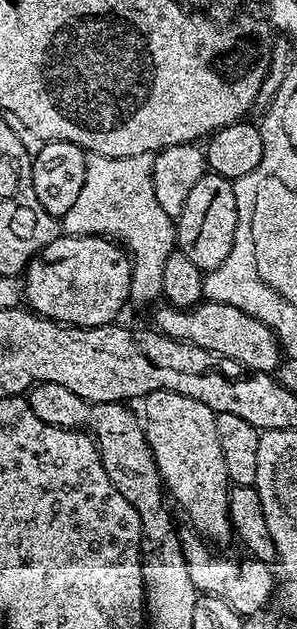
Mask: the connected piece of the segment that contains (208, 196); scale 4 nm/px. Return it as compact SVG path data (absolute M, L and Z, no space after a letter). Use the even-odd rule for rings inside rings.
M208 171L199 179L197 186L189 190L189 198L185 198L185 210L177 218L175 238L178 251L183 252L193 266L206 274L214 271L229 258L229 250L233 250L235 231L237 230L237 202L235 201L235 185L216 172Z

